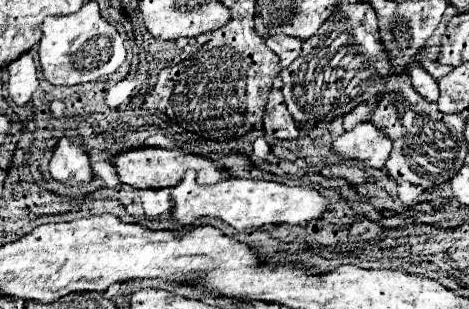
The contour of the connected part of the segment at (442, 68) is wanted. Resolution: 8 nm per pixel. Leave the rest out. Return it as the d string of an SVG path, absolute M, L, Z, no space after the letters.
M427 47L419 53L419 57L417 57L417 61L435 77L435 79L439 79L439 77L443 77L445 73L449 73L453 67L449 67L449 65L441 65L439 61L431 61L429 57L427 57Z

